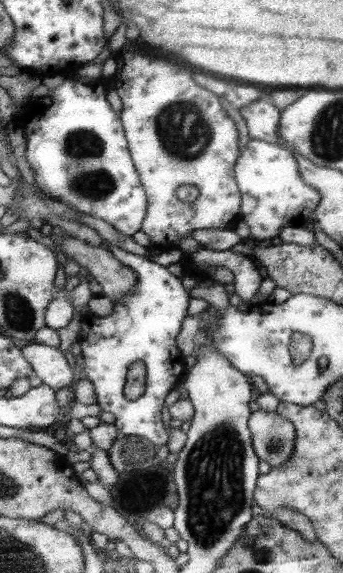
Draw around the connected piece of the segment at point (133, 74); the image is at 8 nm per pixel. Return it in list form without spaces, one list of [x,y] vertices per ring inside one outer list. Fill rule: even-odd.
[[[120,49],[116,53],[116,73],[110,79],[112,89],[118,93],[122,101],[122,127],[126,131],[128,149],[138,167],[138,175],[142,177],[142,187],[146,191],[148,209],[146,219],[142,223],[142,231],[150,237],[152,245],[162,249],[176,249],[178,237],[190,237],[196,229],[234,229],[238,223],[238,205],[242,205],[242,193],[236,189],[232,167],[238,161],[238,133],[232,119],[220,105],[220,97],[212,91],[200,87],[194,79],[190,69],[178,67],[172,61],[150,59],[140,53],[128,53]],[[178,187],[196,187],[198,197],[194,203],[182,203],[176,197]]]

